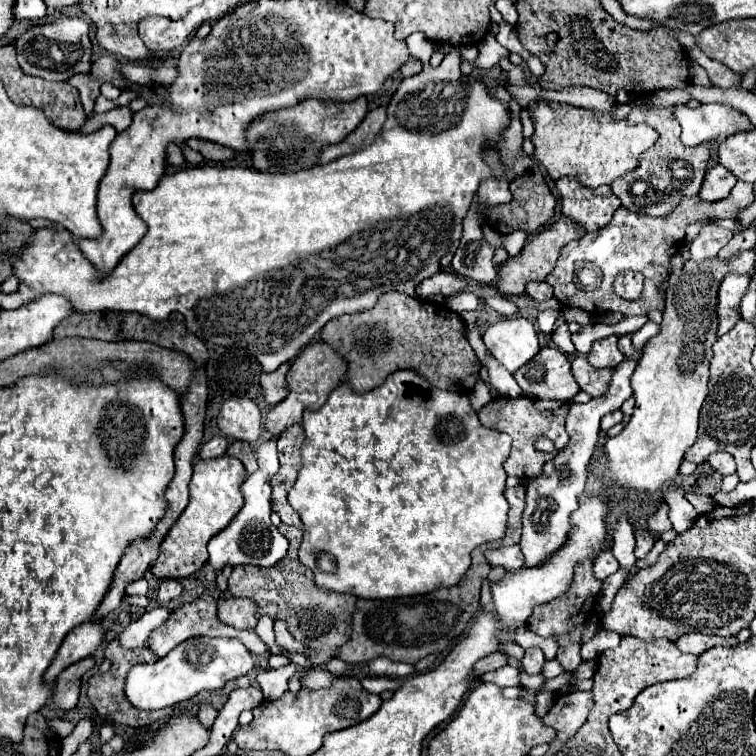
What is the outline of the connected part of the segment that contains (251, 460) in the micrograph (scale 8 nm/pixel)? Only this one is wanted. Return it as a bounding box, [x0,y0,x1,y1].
[228,441,258,475]

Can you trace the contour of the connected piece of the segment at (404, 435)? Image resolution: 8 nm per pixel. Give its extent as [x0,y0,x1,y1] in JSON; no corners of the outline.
[288,369,510,599]

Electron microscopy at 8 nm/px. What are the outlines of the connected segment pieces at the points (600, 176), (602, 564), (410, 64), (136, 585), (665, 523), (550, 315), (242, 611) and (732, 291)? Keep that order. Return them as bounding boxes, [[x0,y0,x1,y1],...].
[[532,103,658,187],[594,547,618,581],[400,57,422,77],[126,579,148,595],[646,501,670,533],[538,309,560,333],[218,599,258,629],[718,275,750,335]]

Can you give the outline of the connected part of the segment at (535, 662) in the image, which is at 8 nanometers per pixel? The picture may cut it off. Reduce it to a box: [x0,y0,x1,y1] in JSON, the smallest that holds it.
[520,649,546,675]

